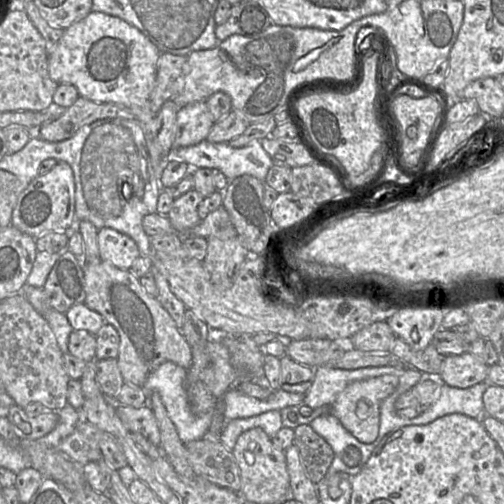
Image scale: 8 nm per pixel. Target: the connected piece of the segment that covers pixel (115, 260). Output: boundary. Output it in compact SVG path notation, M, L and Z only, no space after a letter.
M103 227L97 232L99 257L123 270L128 270L141 256L136 242L115 229Z

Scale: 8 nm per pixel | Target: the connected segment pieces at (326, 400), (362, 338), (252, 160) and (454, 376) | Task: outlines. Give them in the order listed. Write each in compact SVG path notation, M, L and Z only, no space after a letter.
M398 361L397 365L366 367L354 370L343 370L325 365L314 368L314 378L310 389L305 393L302 405L313 410L330 407L337 396L351 383L363 381L381 375L400 375L405 366Z
M386 321L373 323L351 337L352 346L364 352L392 352L396 335Z
M203 140L191 146L173 147L167 154L167 160L182 161L192 168L218 169L228 180L233 180L241 175L251 175L264 181L269 169L274 165L260 140L253 140L248 145L238 148L232 147L228 143L214 143Z
M470 352L444 356L441 381L451 387L466 389L487 380L489 366Z

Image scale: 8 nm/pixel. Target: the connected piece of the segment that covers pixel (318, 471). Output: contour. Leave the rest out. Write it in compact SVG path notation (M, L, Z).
M309 425L297 426L294 433L293 445L299 449L306 474L313 483L318 484L326 475L334 452Z

